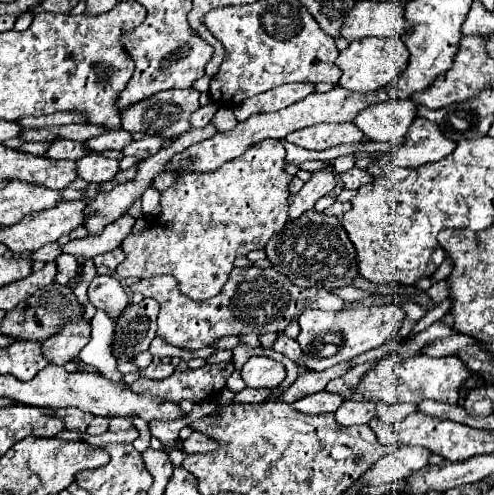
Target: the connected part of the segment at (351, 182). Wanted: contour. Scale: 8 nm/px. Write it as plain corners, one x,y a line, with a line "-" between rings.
352,167
350,171
342,173
340,179
342,179
342,183
344,183
346,189
358,189
358,187
362,187
362,185
366,185
366,183
372,181
372,177
364,169
358,169
358,167

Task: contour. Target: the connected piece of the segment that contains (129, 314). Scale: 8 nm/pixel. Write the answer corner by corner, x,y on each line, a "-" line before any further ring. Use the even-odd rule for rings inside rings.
154,299
126,305
122,315
116,319
112,355
120,361
128,361
142,351
148,351
156,337
156,319
160,305

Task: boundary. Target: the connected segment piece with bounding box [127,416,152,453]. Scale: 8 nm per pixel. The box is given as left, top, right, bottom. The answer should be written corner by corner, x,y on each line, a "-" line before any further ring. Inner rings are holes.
130,416
127,418
139,431
139,437
132,443
135,449
142,453
150,445
152,437
148,423
140,417

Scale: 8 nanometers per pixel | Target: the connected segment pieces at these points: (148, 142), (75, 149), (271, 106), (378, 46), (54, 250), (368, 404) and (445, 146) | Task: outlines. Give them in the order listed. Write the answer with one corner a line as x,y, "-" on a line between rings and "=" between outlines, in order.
156,133
156,135
146,135
144,139
132,141
122,153
124,153
124,155
134,155
134,157
140,157
140,159
146,159
146,157
158,153
160,147
162,147
166,141
170,141
170,139
168,139
168,137
162,137
162,135
158,135
158,133
=
58,139
52,143
52,147
48,149
48,157
50,159
72,159
78,161
84,155
88,155
88,147
82,141
70,141
70,139
=
286,83
282,87
274,87
266,93
260,93
260,95
254,95
254,97
242,101
240,105
234,107
234,115
238,121
246,121
254,113
280,111
280,109
304,99
312,91
314,91
312,83
=
364,37
360,41
352,41
350,47
344,49
340,57
336,59
336,65
342,69
342,77
338,85
350,91
358,91
358,93
376,91
388,85
400,71
406,69
408,57
410,53
400,37
388,37
388,39
386,37
=
54,243
54,245
44,245
42,249
34,251
34,255
32,255
32,259
36,260
32,263
33,271
41,270
41,261
44,261
44,263
48,263
48,261
56,261
60,255
62,255
62,247
60,247
58,243
=
344,401
334,415
340,425
346,425
346,427
362,425
376,415
376,403
374,401
=
416,117
406,133
406,141
394,149
394,163
400,167
420,167
430,161
440,161
456,149
456,143
442,135
434,121

